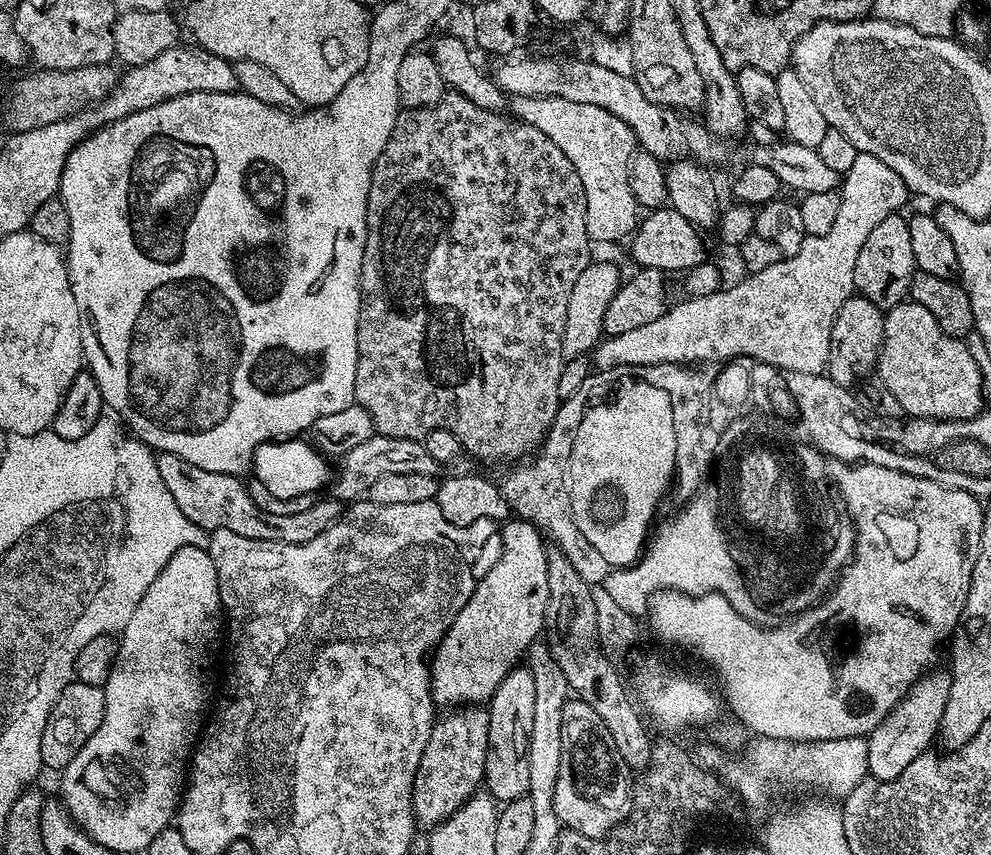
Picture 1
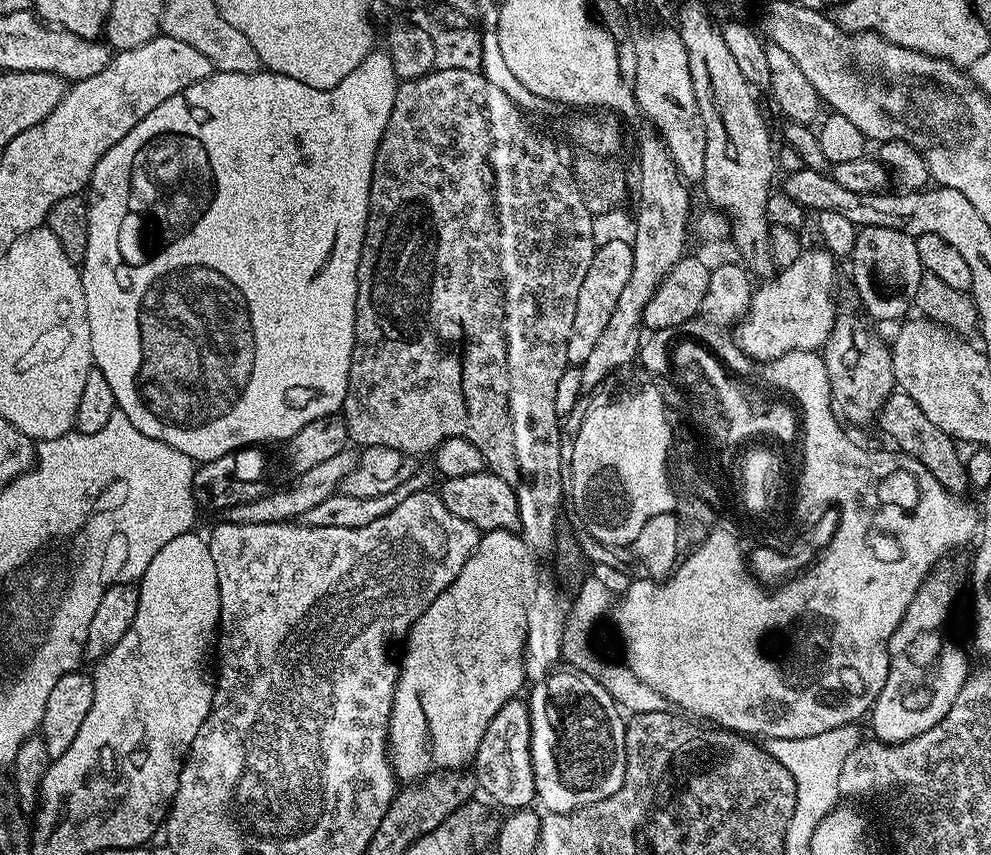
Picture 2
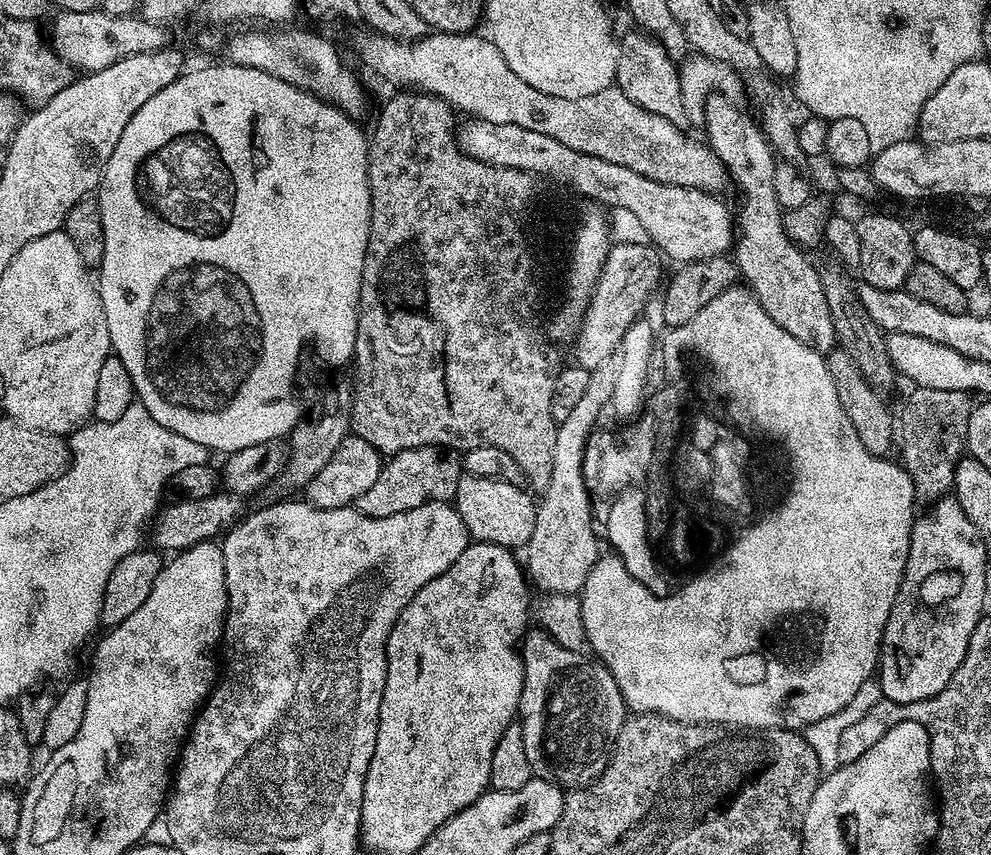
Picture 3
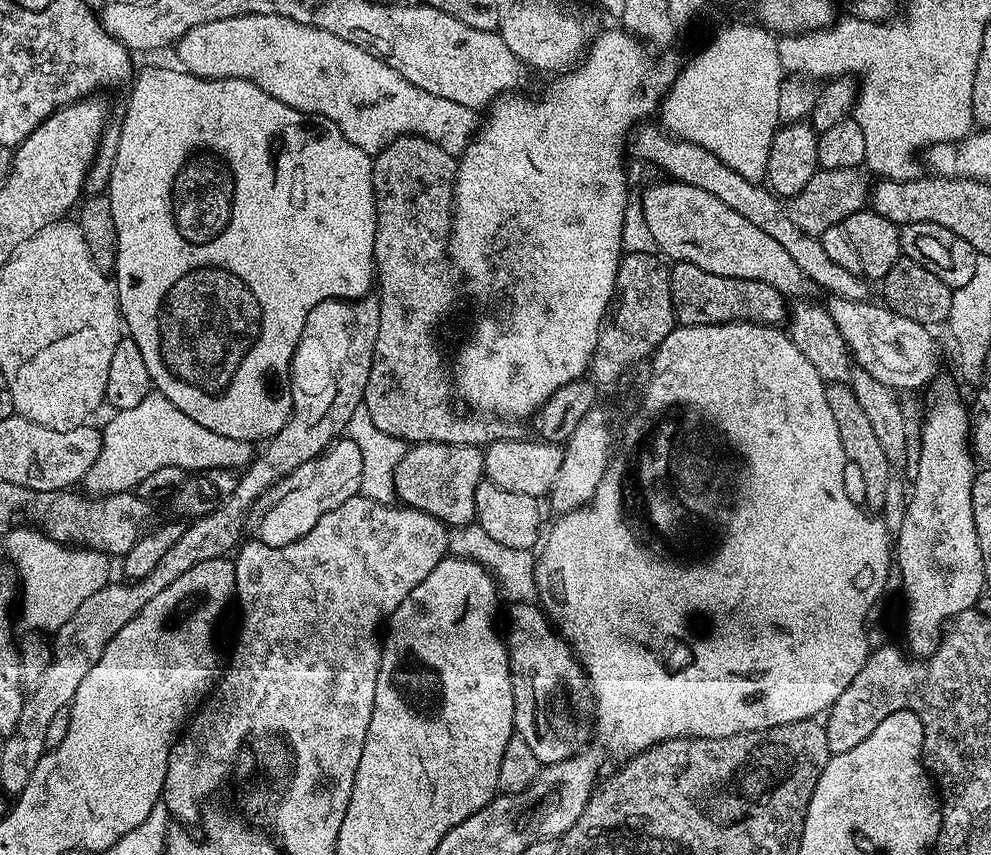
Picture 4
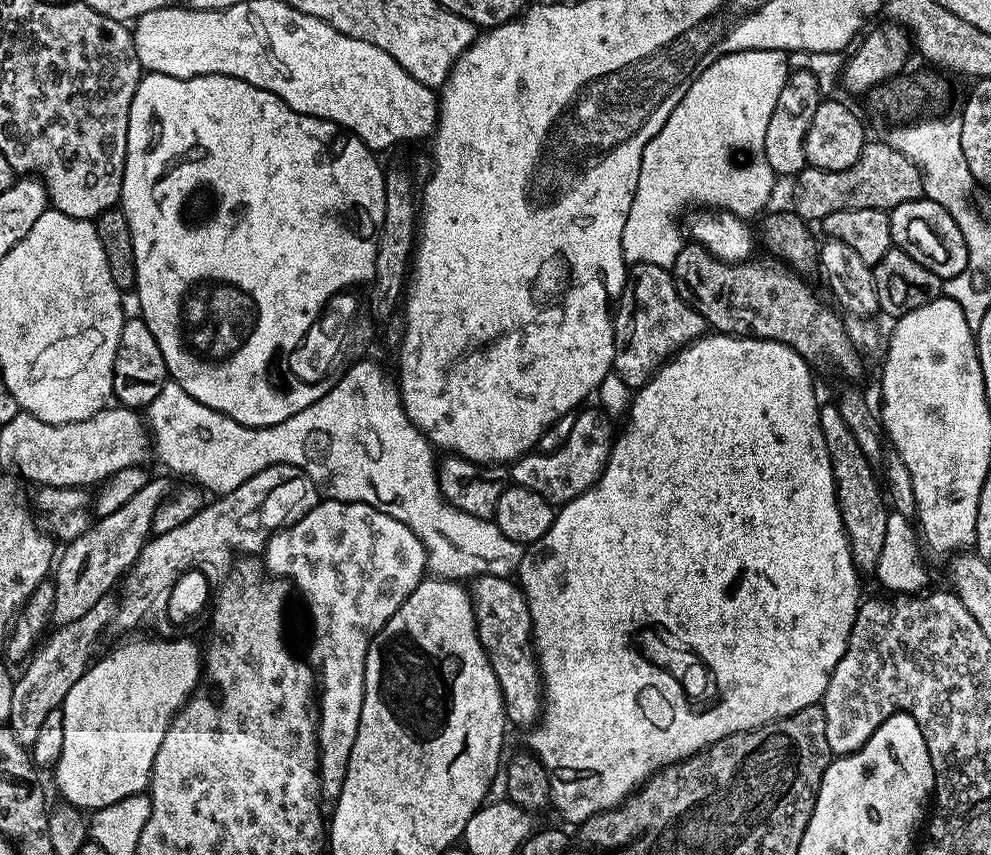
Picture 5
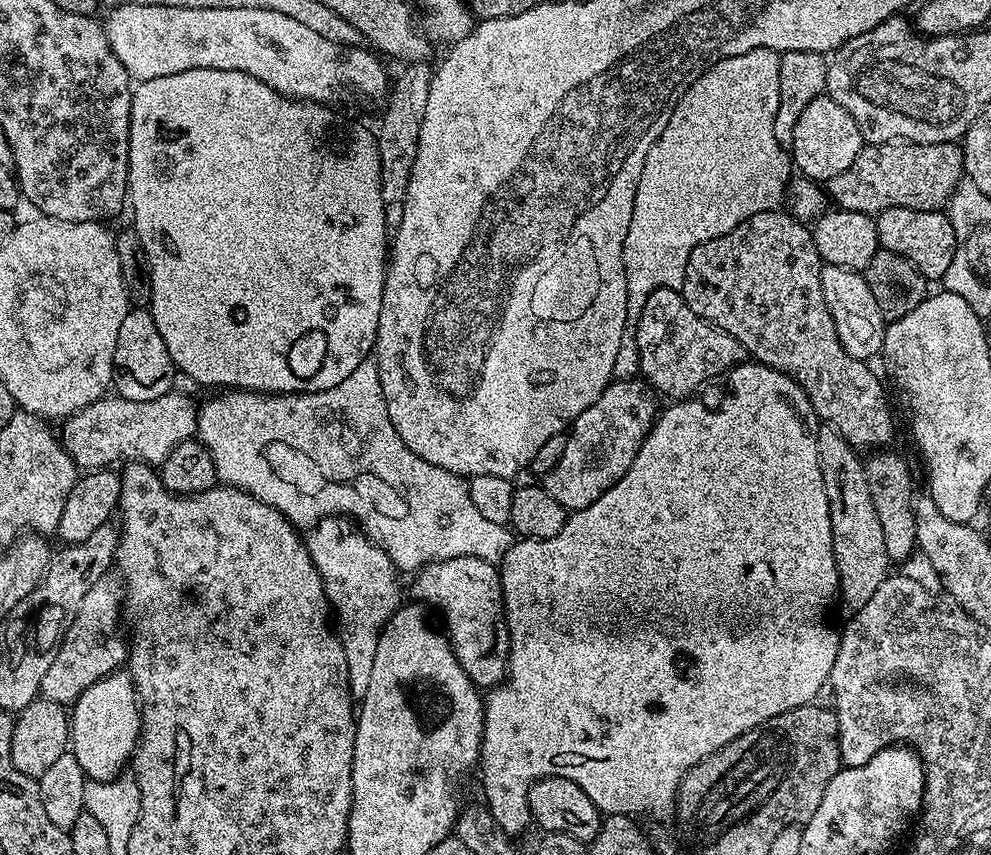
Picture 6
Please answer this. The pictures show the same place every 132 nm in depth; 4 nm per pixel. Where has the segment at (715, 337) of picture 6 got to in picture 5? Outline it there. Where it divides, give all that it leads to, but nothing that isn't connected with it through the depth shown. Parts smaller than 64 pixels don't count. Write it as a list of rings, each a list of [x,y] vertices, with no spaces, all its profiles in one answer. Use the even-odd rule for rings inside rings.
[[[653,264],[635,265],[614,312],[616,345],[612,372],[630,389],[641,388],[665,360],[681,348],[699,340],[706,332],[706,321],[678,294],[671,271]]]

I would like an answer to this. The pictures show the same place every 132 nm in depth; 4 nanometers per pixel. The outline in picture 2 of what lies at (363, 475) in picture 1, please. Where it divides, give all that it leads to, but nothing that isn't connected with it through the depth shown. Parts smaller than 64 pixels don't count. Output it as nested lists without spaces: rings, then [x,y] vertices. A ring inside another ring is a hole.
[[[351,447],[344,448],[342,454],[334,454],[334,458],[329,458],[321,462],[320,465],[312,467],[310,470],[299,473],[295,477],[289,488],[280,488],[277,492],[265,491],[262,498],[254,502],[239,504],[227,509],[226,520],[229,524],[287,524],[299,521],[314,506],[326,502],[326,498],[336,495],[338,489],[343,485],[345,476],[354,470],[358,459],[357,453]]]

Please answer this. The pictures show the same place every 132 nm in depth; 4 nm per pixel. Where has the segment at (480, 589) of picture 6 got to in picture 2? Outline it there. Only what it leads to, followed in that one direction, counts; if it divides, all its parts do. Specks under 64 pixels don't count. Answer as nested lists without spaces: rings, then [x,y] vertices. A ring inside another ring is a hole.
[[[553,670],[543,682],[531,685],[532,697],[526,700],[530,714],[530,758],[539,807],[548,812],[573,812],[618,794],[626,778],[626,720],[616,699],[593,676],[575,670],[560,671]]]

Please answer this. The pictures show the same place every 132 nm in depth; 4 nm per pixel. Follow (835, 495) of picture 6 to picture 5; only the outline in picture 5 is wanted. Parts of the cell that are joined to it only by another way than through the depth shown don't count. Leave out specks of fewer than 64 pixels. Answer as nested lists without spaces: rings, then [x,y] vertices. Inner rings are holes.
[[[828,402],[828,405],[825,403],[821,407],[820,425],[822,438],[826,438],[826,450],[830,454],[836,483],[836,505],[839,506],[842,514],[852,557],[861,573],[875,573],[876,563],[881,557],[882,546],[885,543],[886,522],[890,513],[881,481],[878,479],[878,472],[872,469],[875,468],[873,461],[869,460],[866,454],[862,454],[862,446],[858,446],[858,438],[854,438],[852,428],[846,426],[846,421],[836,409],[835,403]]]

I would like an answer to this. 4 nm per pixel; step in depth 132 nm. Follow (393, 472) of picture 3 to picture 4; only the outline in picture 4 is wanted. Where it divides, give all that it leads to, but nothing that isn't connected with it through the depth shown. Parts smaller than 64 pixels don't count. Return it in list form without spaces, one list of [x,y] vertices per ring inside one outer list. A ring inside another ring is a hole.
[[[426,442],[413,444],[392,475],[392,490],[401,505],[438,518],[444,525],[463,528],[475,521],[474,493],[484,479],[484,454],[474,444]]]

